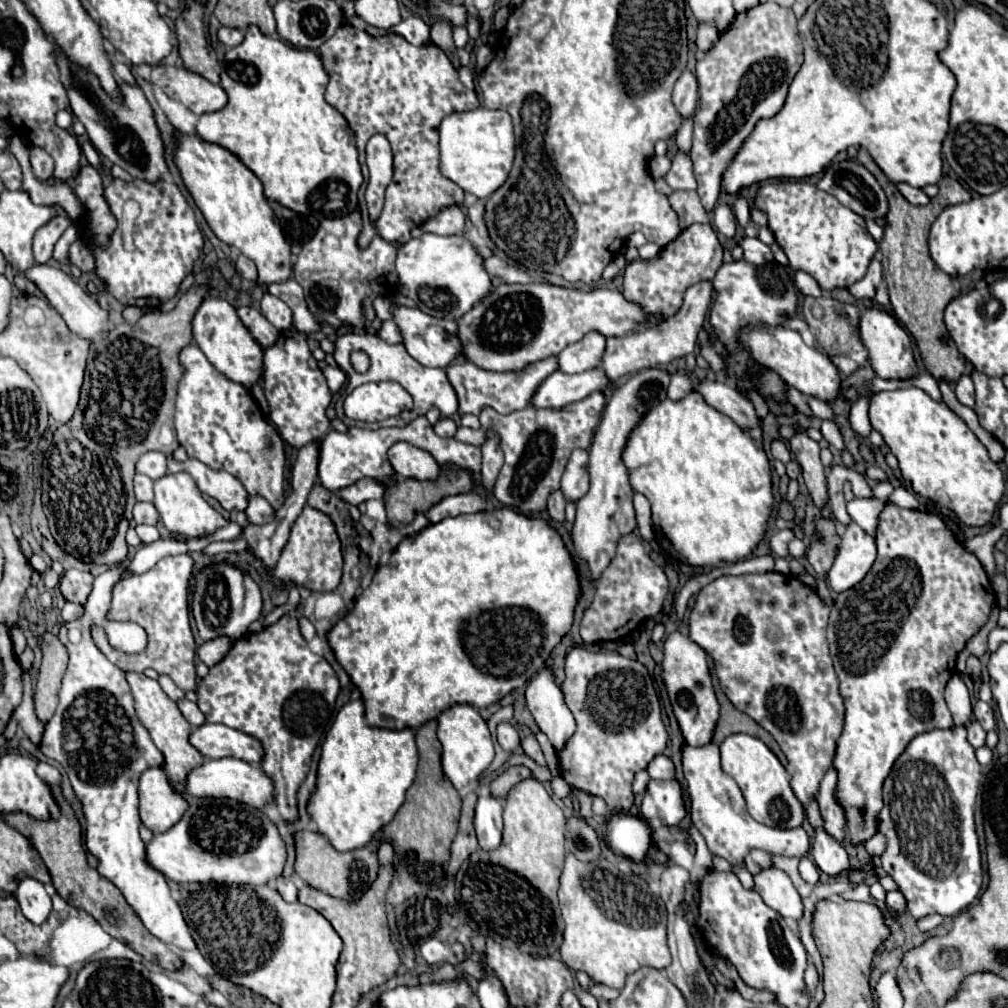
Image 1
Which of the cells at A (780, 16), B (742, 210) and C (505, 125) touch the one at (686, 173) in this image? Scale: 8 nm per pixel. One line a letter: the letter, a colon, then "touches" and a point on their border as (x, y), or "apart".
A: touches (693, 171)
B: apart
C: apart

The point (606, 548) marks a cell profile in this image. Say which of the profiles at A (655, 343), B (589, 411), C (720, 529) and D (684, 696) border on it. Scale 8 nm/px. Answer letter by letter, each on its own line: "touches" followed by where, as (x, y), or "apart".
A: touches (637, 372)
B: touches (598, 423)
C: touches (627, 443)
D: apart

